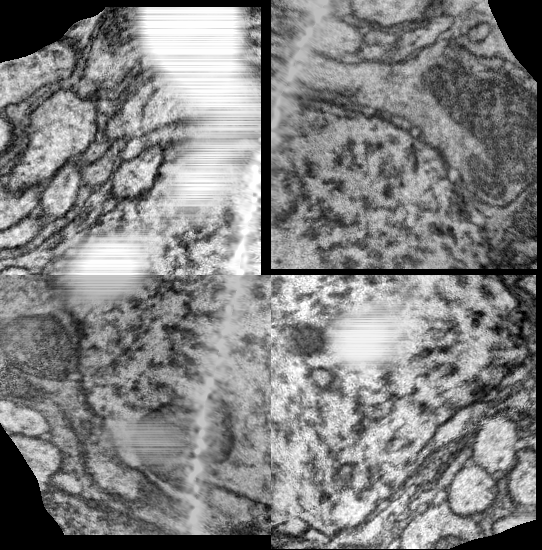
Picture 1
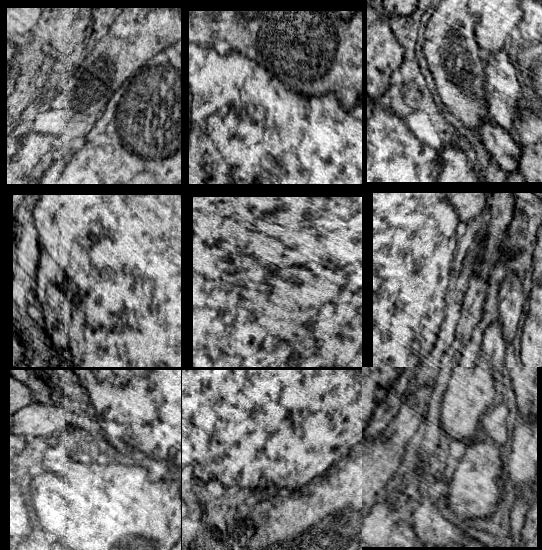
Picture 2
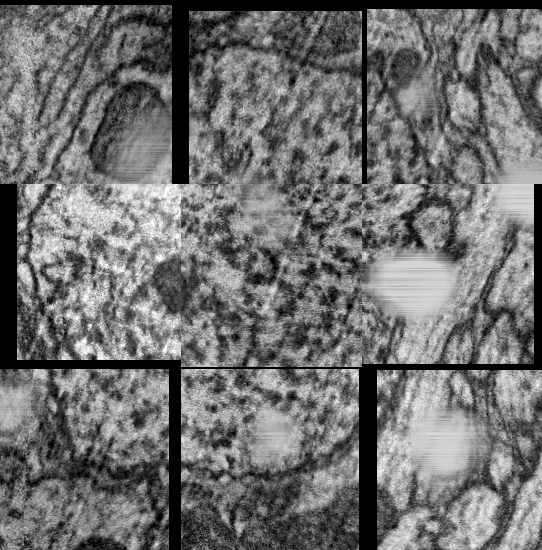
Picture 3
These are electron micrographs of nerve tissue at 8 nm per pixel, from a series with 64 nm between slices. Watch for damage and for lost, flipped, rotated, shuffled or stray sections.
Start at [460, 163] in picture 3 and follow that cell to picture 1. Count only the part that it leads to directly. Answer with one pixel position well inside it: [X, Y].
[96, 174]

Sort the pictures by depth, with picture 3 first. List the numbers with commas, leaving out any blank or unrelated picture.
3, 1, 2

